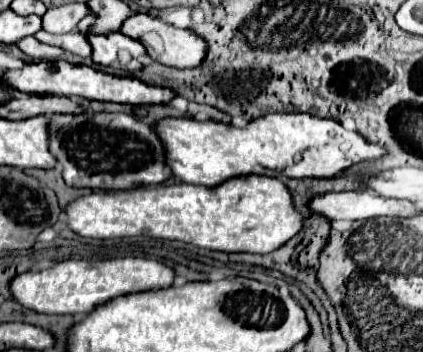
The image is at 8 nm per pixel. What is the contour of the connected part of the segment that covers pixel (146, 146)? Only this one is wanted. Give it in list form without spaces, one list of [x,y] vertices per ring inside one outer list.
[[[56,114],[52,116],[48,132],[50,152],[62,166],[68,186],[92,190],[128,190],[162,184],[170,178],[170,168],[164,160],[166,150],[160,136],[148,124],[138,122],[130,114]]]

